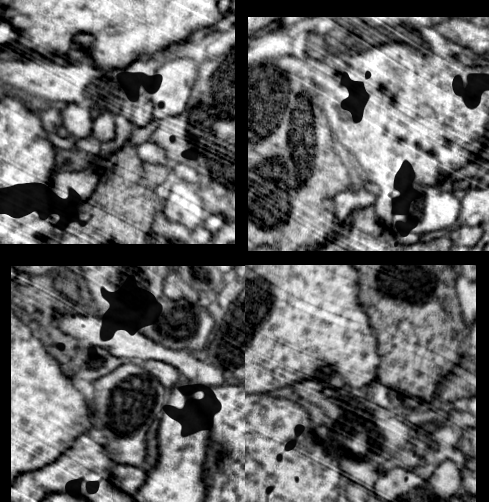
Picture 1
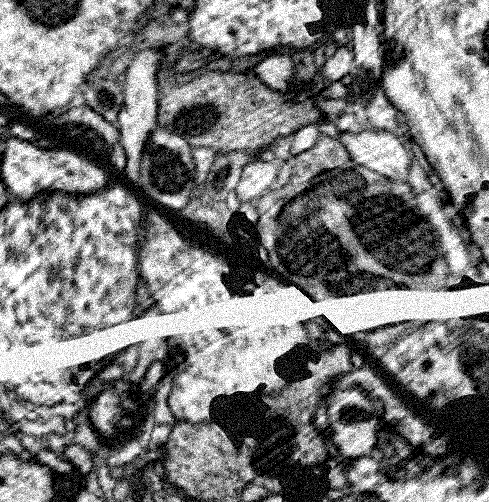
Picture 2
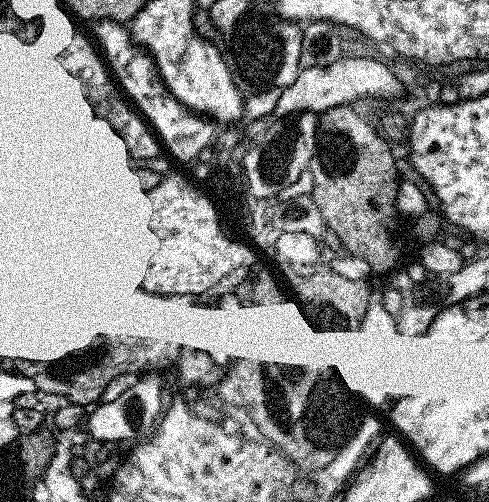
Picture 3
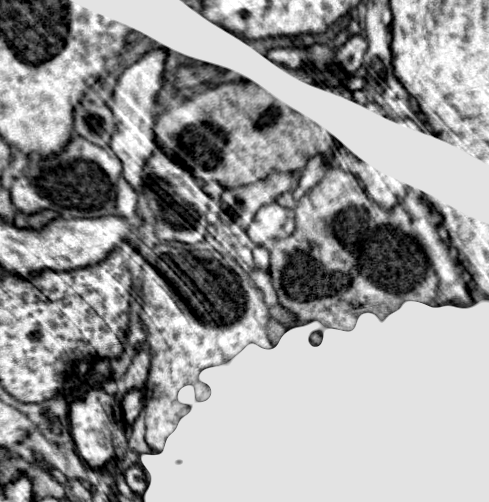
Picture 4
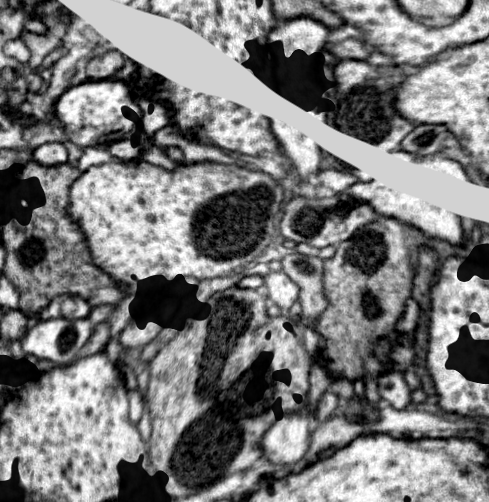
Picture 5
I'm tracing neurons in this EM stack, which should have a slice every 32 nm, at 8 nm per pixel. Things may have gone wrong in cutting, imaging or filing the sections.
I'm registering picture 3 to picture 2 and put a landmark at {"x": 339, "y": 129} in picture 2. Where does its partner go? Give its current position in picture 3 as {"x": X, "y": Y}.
{"x": 380, "y": 293}

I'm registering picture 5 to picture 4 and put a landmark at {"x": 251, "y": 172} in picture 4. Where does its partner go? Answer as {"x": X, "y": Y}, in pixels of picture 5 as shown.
{"x": 330, "y": 284}

